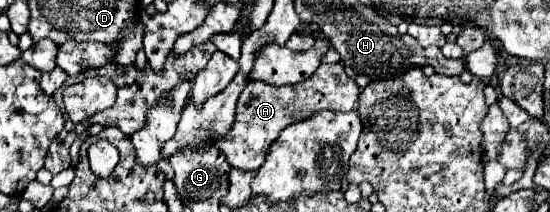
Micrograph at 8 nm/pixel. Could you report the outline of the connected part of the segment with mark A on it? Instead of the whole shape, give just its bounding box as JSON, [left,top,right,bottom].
[216,63,358,171]

